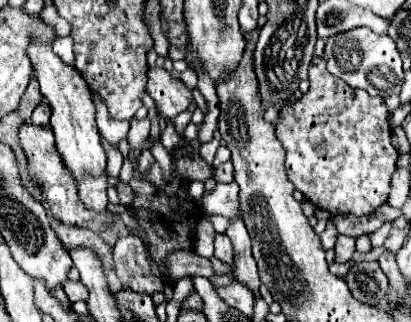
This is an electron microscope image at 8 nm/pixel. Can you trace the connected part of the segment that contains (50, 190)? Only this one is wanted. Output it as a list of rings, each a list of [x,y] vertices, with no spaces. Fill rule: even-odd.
[[[32,122],[20,124],[18,130],[18,140],[20,146],[26,154],[28,160],[28,172],[30,172],[30,180],[42,190],[42,204],[48,208],[48,212],[52,214],[52,218],[60,220],[62,224],[70,224],[70,226],[82,226],[82,228],[90,228],[94,232],[104,230],[110,222],[112,222],[112,214],[106,210],[102,214],[96,214],[88,208],[84,208],[84,204],[78,198],[78,188],[74,178],[68,174],[60,154],[56,152],[54,146],[54,134],[50,132],[50,128],[46,126],[36,126]]]

